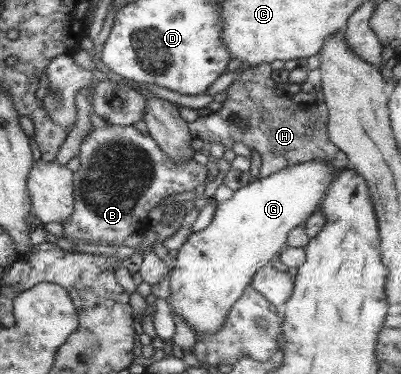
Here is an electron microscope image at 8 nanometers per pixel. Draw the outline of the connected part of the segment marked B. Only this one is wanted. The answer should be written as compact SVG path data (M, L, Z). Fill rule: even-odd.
M106 123L103 127L94 127L83 136L77 156L81 167L73 173L74 213L60 224L65 228L67 238L77 238L78 241L106 241L110 246L122 246L132 234L149 230L148 213L162 199L172 194L190 192L209 180L206 165L193 158L186 162L173 162L158 148L158 143L147 131L140 131L134 125Z

